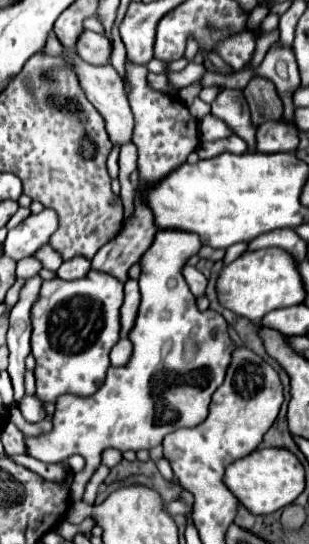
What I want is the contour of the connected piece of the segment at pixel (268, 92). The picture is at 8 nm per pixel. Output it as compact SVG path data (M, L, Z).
M262 76L253 77L243 90L251 110L251 124L259 126L283 116L283 102L277 96L275 84Z

